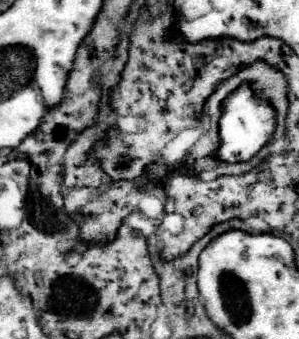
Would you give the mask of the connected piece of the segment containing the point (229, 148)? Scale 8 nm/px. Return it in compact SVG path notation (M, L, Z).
M243 82L221 102L219 118L219 148L215 150L215 160L219 162L245 162L251 160L273 136L277 128L277 112L269 100L255 94L249 82Z

